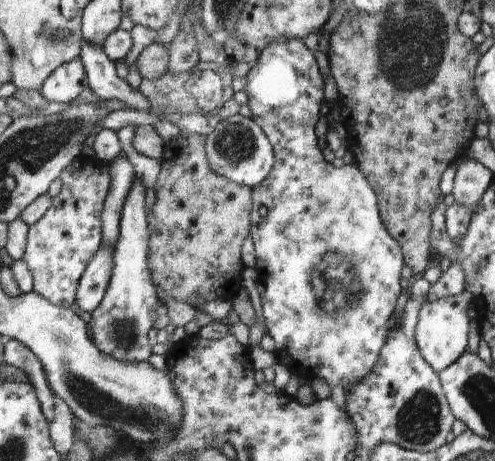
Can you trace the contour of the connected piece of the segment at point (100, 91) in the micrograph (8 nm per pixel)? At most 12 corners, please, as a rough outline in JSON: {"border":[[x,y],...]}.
{"border":[[83,43],[79,59],[99,100],[116,98],[137,111],[151,108],[116,75],[100,47]]}

